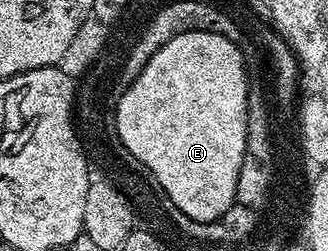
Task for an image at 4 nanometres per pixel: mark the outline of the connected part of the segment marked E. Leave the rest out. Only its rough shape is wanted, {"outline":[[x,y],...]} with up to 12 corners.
{"outline":[[181,33],[116,109],[125,149],[177,209],[231,196],[239,54]]}

